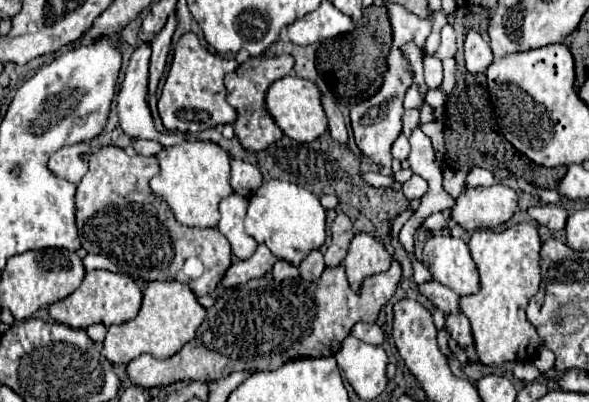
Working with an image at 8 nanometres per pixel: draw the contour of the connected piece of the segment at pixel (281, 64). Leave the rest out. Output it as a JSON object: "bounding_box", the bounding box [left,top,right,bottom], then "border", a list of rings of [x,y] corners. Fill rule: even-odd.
{"bounding_box":[225,55,295,153],"border":[[[281,55],[281,57],[251,57],[245,63],[241,63],[235,71],[225,75],[225,87],[229,91],[227,101],[237,109],[237,121],[235,121],[235,133],[239,143],[257,153],[267,149],[271,143],[275,143],[277,139],[281,139],[283,131],[279,129],[279,125],[271,119],[267,107],[265,107],[265,95],[267,89],[273,81],[285,77],[295,65],[295,59],[291,55]]]}

